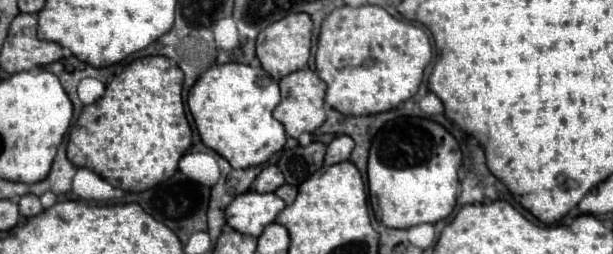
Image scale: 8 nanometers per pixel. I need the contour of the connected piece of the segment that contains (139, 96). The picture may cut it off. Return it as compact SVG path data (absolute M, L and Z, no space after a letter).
M140 57L124 67L120 75L116 75L108 85L106 93L100 101L86 105L80 113L78 121L70 129L66 155L76 167L86 167L104 177L112 187L124 191L146 191L156 187L158 183L170 179L176 169L180 157L192 143L192 131L182 105L182 71L168 57Z

